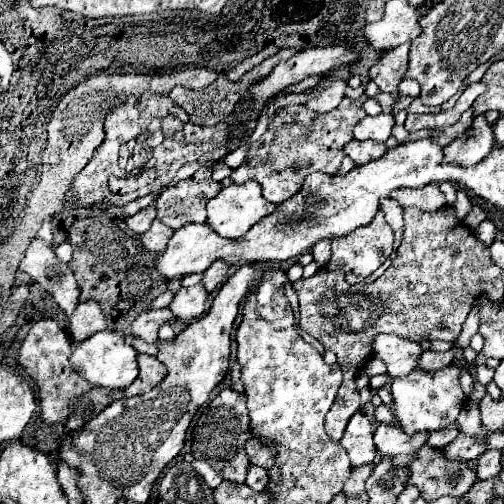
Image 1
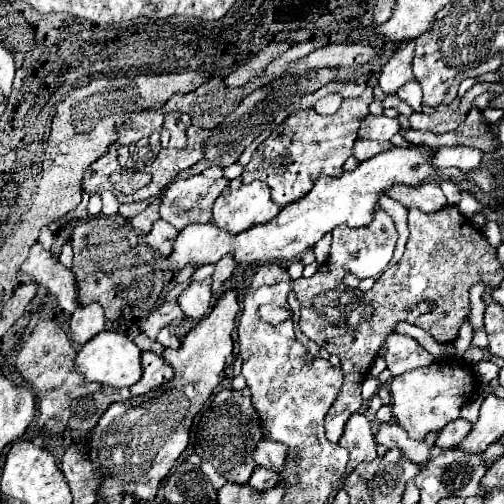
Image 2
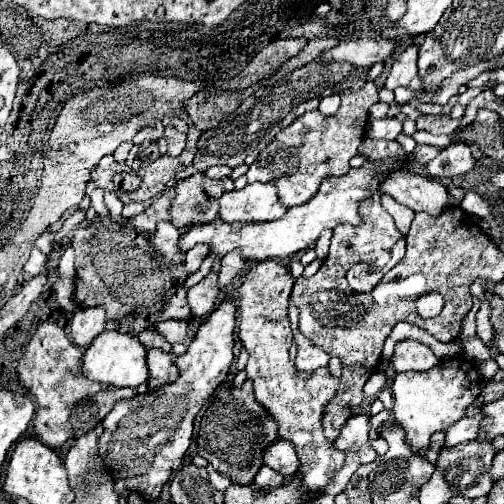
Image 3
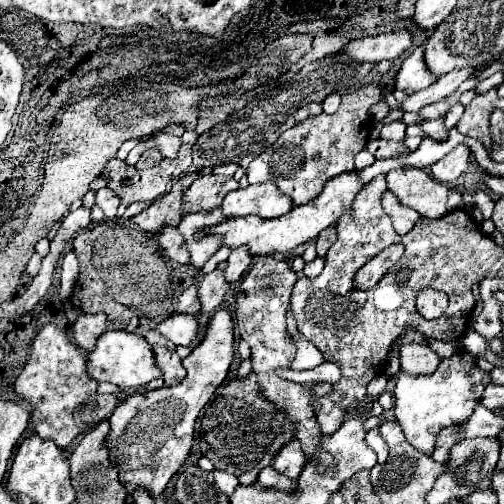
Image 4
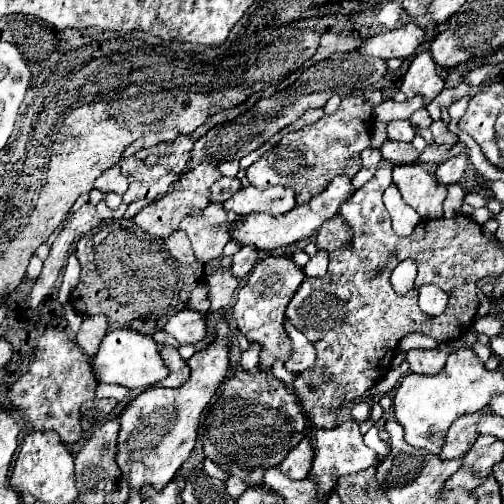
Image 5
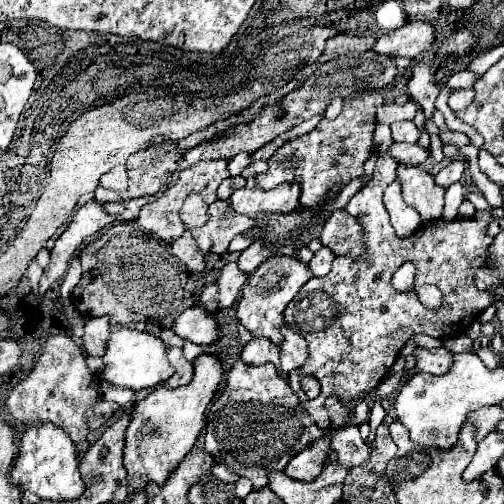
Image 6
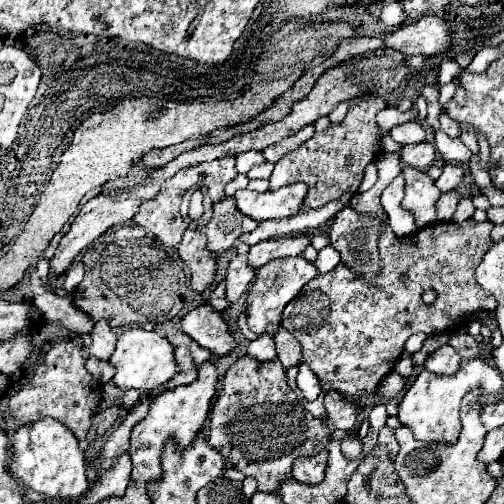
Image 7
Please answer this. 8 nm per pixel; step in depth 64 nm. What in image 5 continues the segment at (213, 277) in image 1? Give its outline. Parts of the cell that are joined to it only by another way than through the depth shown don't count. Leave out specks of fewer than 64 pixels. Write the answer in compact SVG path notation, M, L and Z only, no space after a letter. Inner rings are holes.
M242 246L242 248L232 256L232 266L230 266L230 268L232 268L232 276L238 278L238 280L244 278L256 262L258 262L258 252L256 252L256 248Z

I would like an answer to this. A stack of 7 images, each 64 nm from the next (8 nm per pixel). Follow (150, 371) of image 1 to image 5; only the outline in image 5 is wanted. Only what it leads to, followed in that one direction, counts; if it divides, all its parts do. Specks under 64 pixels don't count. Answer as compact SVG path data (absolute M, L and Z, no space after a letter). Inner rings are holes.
M162 346L160 348L160 356L168 368L168 378L160 380L158 386L164 386L164 388L178 388L180 384L184 384L190 376L190 368L186 366L186 362L180 358L178 350L172 348L172 346Z

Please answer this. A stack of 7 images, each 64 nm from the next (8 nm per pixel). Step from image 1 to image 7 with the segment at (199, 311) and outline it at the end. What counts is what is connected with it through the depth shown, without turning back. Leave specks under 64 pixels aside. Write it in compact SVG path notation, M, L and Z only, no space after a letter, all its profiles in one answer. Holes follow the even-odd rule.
M236 256L226 270L226 300L236 302L254 278L254 268L246 266L246 256Z

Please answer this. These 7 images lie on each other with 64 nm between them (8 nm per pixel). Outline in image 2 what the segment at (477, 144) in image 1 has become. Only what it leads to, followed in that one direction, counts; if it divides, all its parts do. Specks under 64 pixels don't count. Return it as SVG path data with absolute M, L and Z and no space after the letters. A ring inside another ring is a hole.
M446 146L436 152L436 164L440 164L440 168L454 166L460 170L472 170L472 168L478 168L482 156L484 156L484 152L478 148Z

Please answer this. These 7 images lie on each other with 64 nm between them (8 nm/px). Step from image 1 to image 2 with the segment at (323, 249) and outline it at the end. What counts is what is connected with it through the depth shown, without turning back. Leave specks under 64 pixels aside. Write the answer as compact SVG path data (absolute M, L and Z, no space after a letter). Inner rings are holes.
M324 236L324 238L314 246L316 262L322 266L322 264L328 260L328 254L330 254L330 236Z

